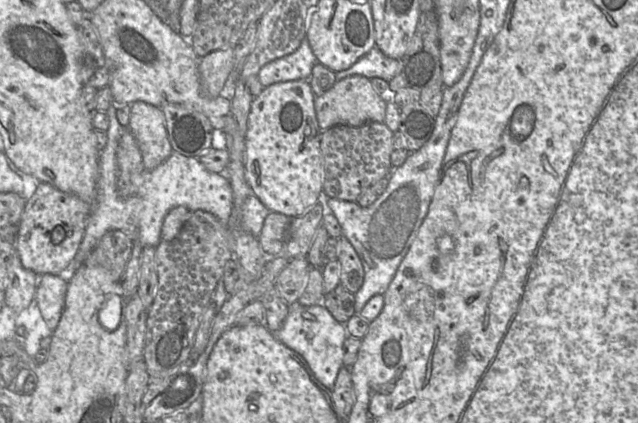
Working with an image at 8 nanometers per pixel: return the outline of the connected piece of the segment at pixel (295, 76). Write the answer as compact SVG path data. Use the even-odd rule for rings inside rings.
M305 37L297 50L264 65L257 77L264 87L279 82L309 80L316 62L317 59Z

